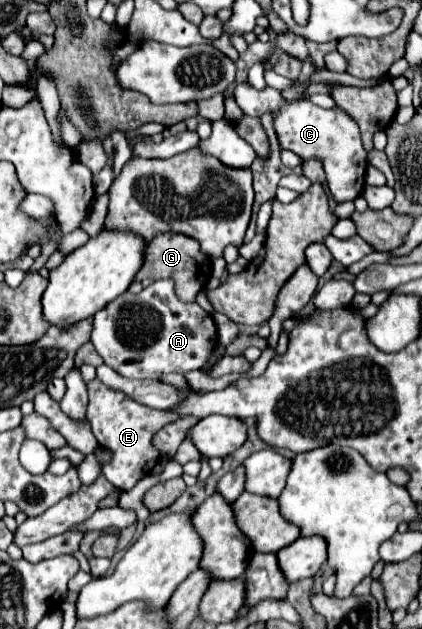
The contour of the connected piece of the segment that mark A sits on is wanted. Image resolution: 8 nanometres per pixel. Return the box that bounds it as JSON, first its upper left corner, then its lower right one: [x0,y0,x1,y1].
[92,280,218,380]

